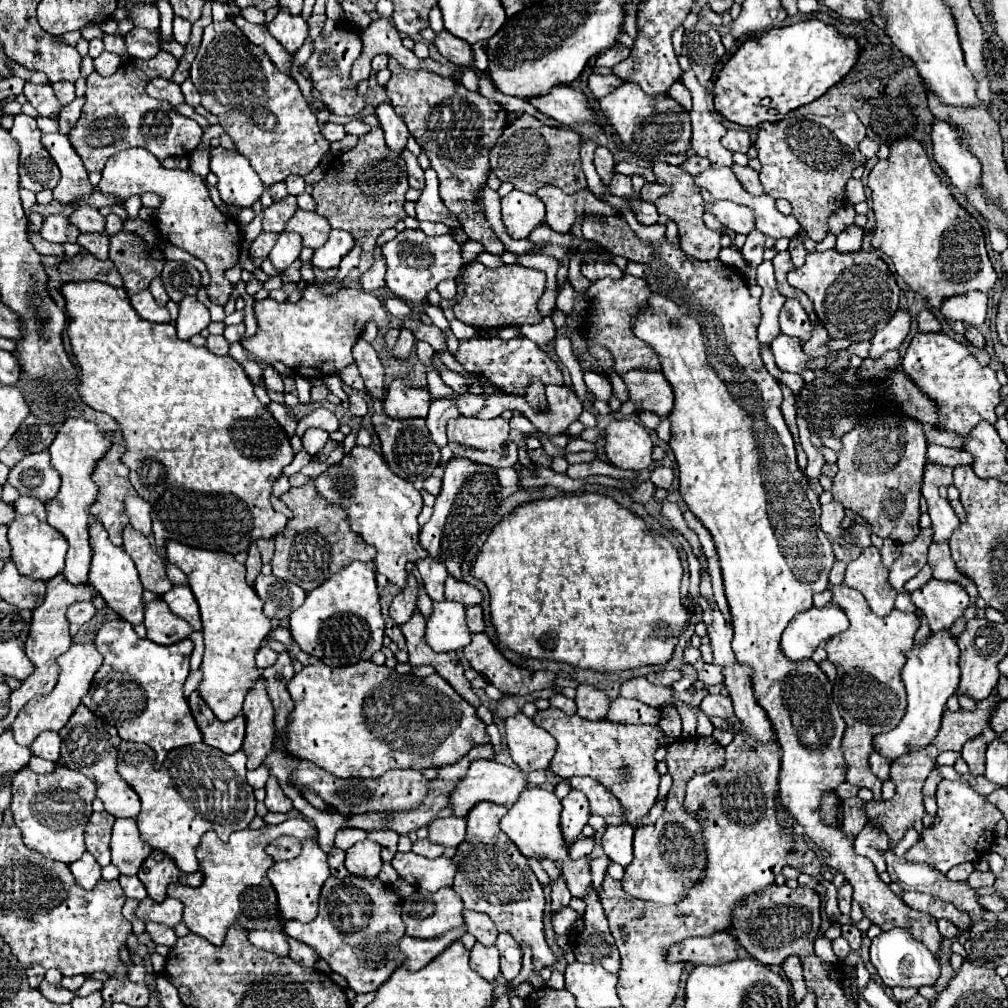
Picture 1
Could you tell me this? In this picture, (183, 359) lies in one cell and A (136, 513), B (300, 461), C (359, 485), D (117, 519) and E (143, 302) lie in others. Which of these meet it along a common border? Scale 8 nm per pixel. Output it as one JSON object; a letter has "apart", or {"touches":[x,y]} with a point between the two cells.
{"A":{"touches":[150,511]},"B":{"touches":[288,464]},"C":"apart","D":{"touches":[129,471]},"E":{"touches":[141,316]}}

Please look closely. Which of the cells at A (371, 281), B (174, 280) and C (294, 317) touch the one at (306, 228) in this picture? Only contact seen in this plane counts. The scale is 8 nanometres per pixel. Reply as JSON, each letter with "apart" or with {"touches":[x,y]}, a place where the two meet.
{"A":"apart","B":"apart","C":"apart"}

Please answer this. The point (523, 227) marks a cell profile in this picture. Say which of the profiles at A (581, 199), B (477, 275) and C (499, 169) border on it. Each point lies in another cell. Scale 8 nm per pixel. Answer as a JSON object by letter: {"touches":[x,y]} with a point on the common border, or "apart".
{"A":{"touches":[544,205]},"B":"apart","C":{"touches":[524,191]}}

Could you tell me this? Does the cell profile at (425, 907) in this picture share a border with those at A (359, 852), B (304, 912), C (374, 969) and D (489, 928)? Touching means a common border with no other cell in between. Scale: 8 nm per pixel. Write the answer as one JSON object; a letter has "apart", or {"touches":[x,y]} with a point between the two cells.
{"A":"apart","B":"apart","C":{"touches":[401,917]},"D":{"touches":[462,916]}}

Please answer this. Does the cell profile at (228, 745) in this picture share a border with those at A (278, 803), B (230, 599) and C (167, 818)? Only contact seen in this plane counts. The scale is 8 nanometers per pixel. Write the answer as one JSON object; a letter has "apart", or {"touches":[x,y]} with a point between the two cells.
{"A":"apart","B":{"touches":[212,710]},"C":{"touches":[219,748]}}

